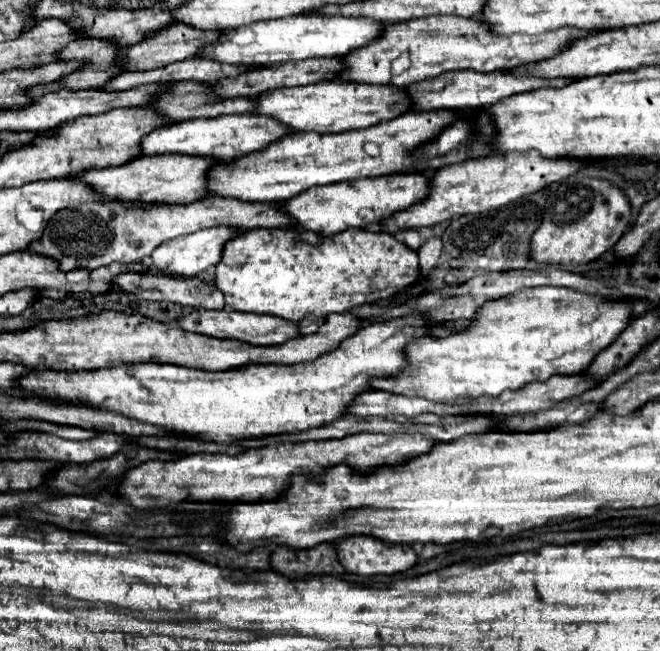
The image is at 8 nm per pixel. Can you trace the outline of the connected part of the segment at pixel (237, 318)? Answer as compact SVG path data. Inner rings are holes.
M195 310L191 314L185 314L179 318L179 324L187 332L197 332L197 334L207 334L213 338L233 338L241 340L253 346L273 346L273 344L283 344L291 338L301 336L297 324L277 318L277 316L265 316L265 314L245 314L245 312L235 312L235 310Z

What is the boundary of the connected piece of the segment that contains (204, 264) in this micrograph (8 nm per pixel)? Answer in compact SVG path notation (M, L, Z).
M215 226L163 242L153 254L151 262L157 270L179 276L195 276L209 266L215 266L221 260L221 250L225 242L233 236L233 230L227 226Z

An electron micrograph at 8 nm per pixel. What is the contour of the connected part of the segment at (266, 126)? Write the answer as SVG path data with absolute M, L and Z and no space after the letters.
M239 114L239 116L223 116L223 118L191 118L175 124L167 124L151 130L143 136L141 154L195 154L195 156L211 156L221 160L235 160L243 154L251 154L255 150L263 150L267 142L275 142L281 136L289 134L287 126L279 126L273 118L261 118L255 114Z

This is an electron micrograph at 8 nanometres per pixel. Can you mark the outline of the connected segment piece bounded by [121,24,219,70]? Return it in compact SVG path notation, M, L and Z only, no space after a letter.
M169 24L157 32L145 34L145 38L133 46L123 48L123 70L153 70L153 68L161 68L167 66L171 62L177 60L187 60L191 56L195 56L195 52L203 46L203 44L211 44L219 38L219 32L205 32L205 30L195 30L183 24Z

